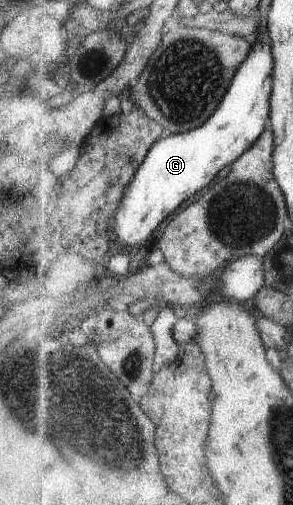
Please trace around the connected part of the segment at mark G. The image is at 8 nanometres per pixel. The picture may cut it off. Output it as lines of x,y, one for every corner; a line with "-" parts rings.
268,31
254,35
253,47
245,62
240,65
228,93
224,95
217,111
203,125
191,131
162,137
149,150
147,157
143,160
141,167
134,173
133,181
129,184
125,197
122,199
121,207
114,216
113,229
119,245
135,247
143,246
145,241
151,237
151,233
189,197
209,187
217,178
217,173
227,167
233,166
246,151
249,151
255,142
262,136
271,115
271,93
273,93
273,55
271,55
271,39

